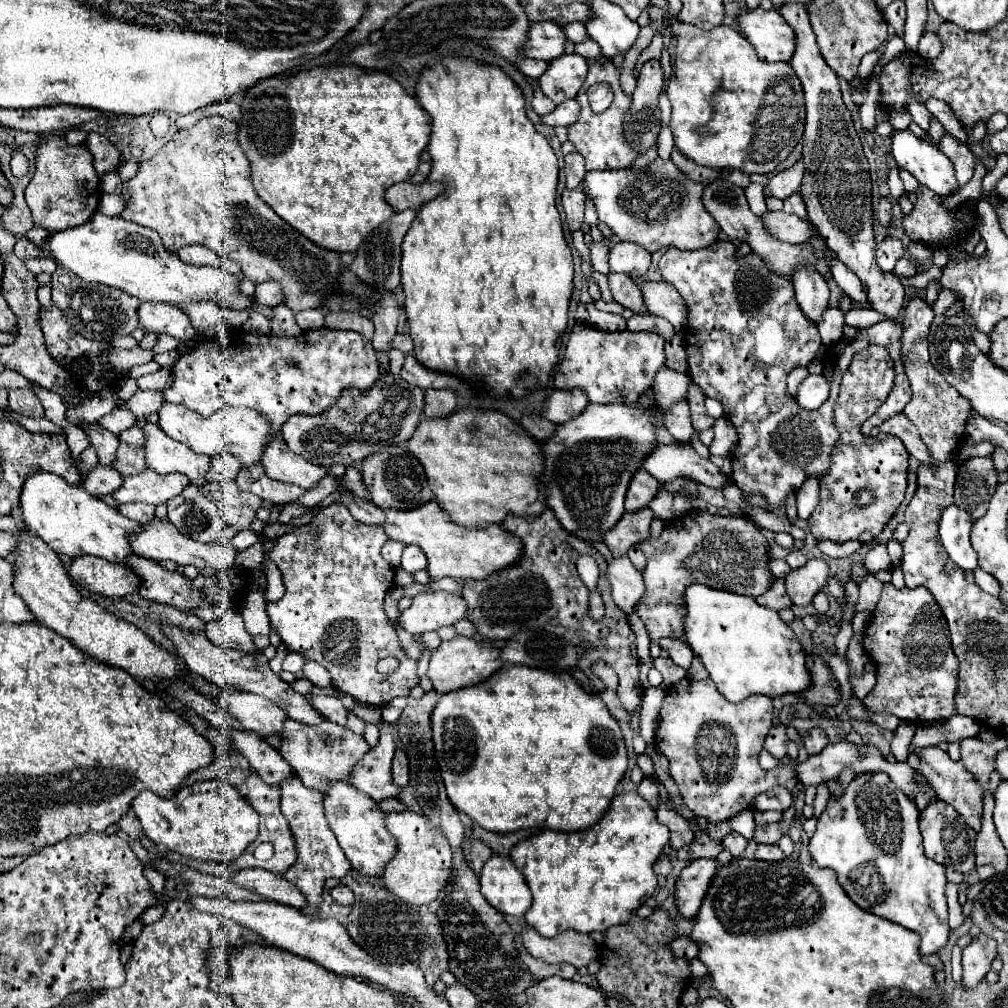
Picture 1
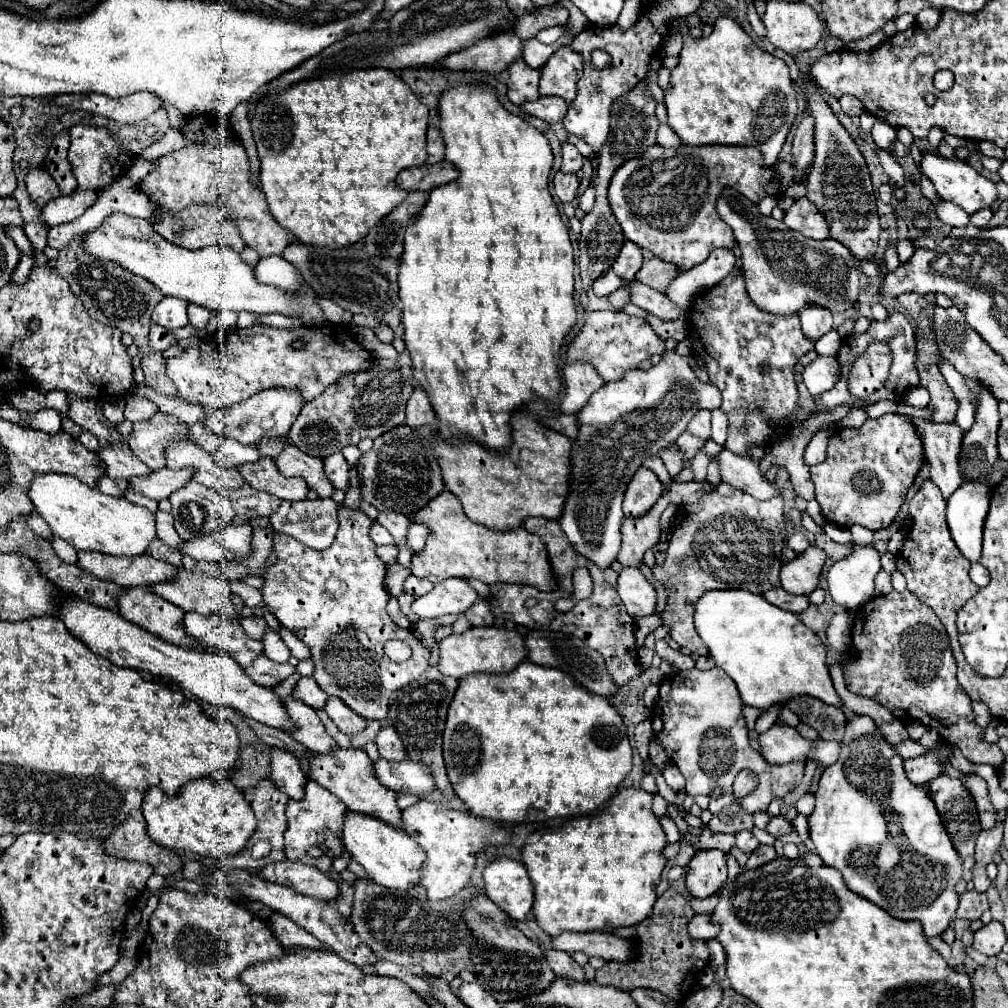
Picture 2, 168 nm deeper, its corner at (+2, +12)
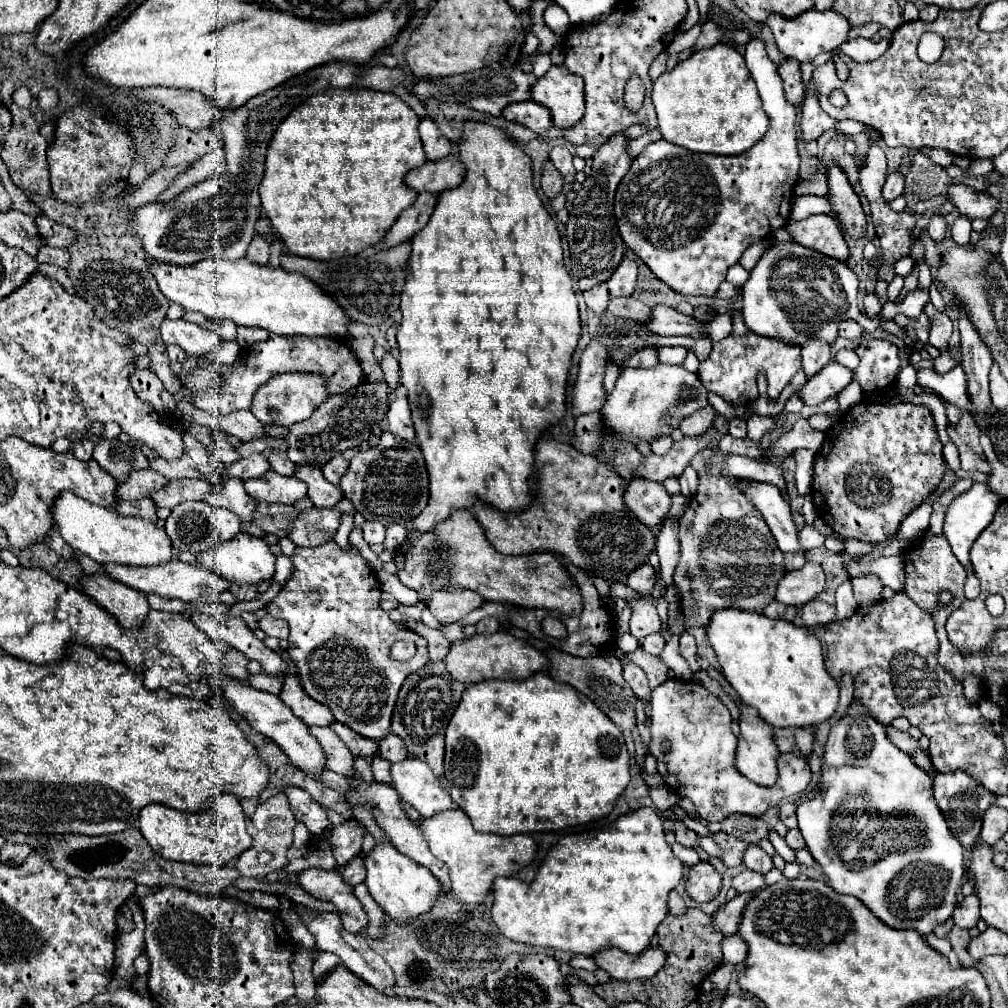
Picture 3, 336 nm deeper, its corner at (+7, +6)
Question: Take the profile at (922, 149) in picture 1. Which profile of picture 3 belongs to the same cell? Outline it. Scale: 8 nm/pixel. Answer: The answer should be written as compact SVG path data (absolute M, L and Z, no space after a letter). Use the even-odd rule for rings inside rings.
M948 184L946 198L962 216L970 220L976 218L990 220L998 208L996 198L992 198L988 192L978 192L966 184Z

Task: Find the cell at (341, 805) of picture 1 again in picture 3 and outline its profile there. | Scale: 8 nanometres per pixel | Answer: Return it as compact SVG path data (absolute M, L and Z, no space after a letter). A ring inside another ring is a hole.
M376 842L372 852L362 854L362 860L366 866L364 884L368 886L372 898L382 906L382 910L396 922L406 922L428 912L434 900L440 896L440 882L436 880L436 876L426 866L416 864L408 856L400 854L390 842Z

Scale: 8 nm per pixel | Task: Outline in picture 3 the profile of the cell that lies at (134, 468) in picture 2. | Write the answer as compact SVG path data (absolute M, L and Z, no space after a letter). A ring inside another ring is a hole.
M134 470L128 474L128 478L118 484L116 488L116 496L124 498L124 500L138 500L140 496L148 496L150 492L166 486L168 480L156 472L148 470Z

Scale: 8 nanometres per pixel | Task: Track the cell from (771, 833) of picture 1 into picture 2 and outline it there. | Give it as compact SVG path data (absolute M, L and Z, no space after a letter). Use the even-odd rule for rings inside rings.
M775 816L775 818L771 818L769 824L767 824L767 832L769 832L771 836L775 836L775 838L781 838L781 836L785 836L785 834L791 834L791 832L793 832L793 826L791 826L783 816Z

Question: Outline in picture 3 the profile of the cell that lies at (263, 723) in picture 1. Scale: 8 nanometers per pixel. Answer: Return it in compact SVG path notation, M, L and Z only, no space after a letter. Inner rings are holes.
M310 726L310 734L320 742L324 756L326 756L328 770L334 770L342 776L348 776L354 772L350 750L344 746L344 742L328 726Z

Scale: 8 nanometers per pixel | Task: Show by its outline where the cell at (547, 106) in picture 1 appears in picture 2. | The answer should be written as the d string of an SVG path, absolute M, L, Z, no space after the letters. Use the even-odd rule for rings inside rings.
M523 58L515 60L513 64L509 64L501 74L497 74L495 78L499 82L507 84L507 98L513 104L523 104L523 102L533 102L539 98L539 70L531 68Z

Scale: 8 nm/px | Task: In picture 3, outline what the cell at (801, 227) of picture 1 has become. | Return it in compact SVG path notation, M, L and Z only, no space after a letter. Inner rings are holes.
M812 214L806 220L788 220L784 228L792 236L792 240L820 254L842 260L848 260L850 256L842 230L838 228L836 220L828 214Z

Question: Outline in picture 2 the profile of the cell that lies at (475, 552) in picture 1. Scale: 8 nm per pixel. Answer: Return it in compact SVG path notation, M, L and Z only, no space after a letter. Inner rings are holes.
M443 490L437 498L433 498L413 516L413 520L429 526L425 550L421 550L421 554L413 554L411 560L411 574L417 578L427 578L433 584L439 584L451 576L459 576L475 578L485 584L521 582L545 592L557 590L557 582L553 582L553 570L549 566L549 554L537 534L531 534L525 528L493 532L479 526L465 516L461 502L449 490Z

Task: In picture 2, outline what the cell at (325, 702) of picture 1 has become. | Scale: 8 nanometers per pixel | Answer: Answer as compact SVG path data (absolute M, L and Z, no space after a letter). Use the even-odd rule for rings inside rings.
M329 698L329 702L325 704L325 712L329 714L329 718L337 724L337 728L345 736L357 736L367 726L365 718L357 716L353 710L349 710L343 702L339 702L339 698Z

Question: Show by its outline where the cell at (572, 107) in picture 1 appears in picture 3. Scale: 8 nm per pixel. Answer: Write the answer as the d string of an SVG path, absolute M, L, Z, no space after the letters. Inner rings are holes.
M528 100L528 102L516 102L516 104L510 104L502 116L506 120L512 120L512 122L518 122L526 128L530 128L532 132L536 134L544 134L550 126L552 126L552 114L548 108Z

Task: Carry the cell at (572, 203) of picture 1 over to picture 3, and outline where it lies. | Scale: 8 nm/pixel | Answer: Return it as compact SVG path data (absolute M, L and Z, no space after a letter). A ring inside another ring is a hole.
M550 162L544 164L540 186L542 186L542 190L544 190L544 194L548 198L556 198L562 192L562 188L564 188L564 180L562 180L560 172L556 172L556 168Z

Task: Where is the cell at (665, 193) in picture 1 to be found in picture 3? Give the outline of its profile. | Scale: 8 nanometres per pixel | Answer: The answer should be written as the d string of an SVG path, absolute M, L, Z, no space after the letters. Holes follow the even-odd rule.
M752 38L746 44L746 64L758 86L766 114L770 116L770 130L750 150L738 156L698 154L686 148L674 146L666 140L646 146L632 162L632 168L616 188L614 214L624 244L636 252L636 256L672 290L694 296L712 296L726 276L726 270L734 266L742 252L756 240L772 234L784 226L790 218L792 192L798 182L798 138L796 138L796 110L786 100L782 78L774 62L768 58L764 42Z

